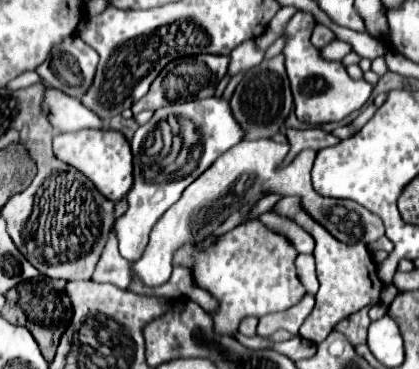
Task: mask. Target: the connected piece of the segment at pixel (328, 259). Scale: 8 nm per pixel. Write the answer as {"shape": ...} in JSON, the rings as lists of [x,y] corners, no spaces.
{"shape":[[[281,198],[271,212],[289,218],[293,222],[297,222],[305,232],[309,232],[315,240],[315,256],[317,280],[319,280],[319,292],[315,296],[315,305],[313,312],[309,314],[309,318],[303,322],[299,334],[301,338],[319,344],[323,342],[329,332],[345,318],[353,316],[355,312],[359,312],[363,306],[371,306],[371,304],[379,304],[379,294],[383,290],[383,282],[379,282],[377,276],[377,264],[373,262],[371,252],[367,250],[365,244],[343,244],[339,240],[335,240],[323,226],[317,226],[315,220],[311,220],[311,216],[307,216],[301,210],[301,202],[297,198]]]}

